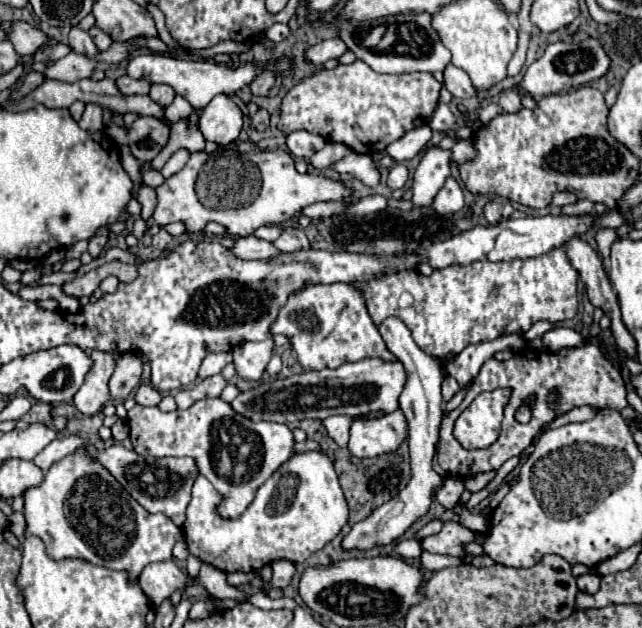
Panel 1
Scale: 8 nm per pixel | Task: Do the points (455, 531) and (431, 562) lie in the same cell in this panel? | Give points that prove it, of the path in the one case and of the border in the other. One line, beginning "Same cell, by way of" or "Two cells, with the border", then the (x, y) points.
Two cells, with the border (423, 551), (431, 552), (434, 554), (443, 554), (448, 556), (460, 557), (461, 559), (463, 559)

